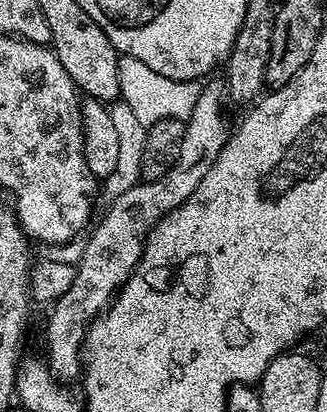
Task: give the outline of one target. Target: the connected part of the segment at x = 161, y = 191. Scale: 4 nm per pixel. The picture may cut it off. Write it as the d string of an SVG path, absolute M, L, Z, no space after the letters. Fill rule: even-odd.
M204 84L199 91L197 107L193 107L193 115L187 118L183 126L181 151L177 155L175 164L168 169L165 176L157 178L156 181L138 183L131 190L125 191L121 196L114 198L109 204L111 206L108 207L107 214L100 219L99 226L97 226L97 221L94 228L90 230L90 233L92 232L91 238L86 238L84 253L78 261L73 285L69 287L69 291L57 298L49 309L51 310L51 318L47 321L45 360L60 382L71 383L75 376L75 380L80 376L81 354L83 353L83 342L87 340L87 327L100 313L106 310L120 287L127 282L129 275L137 267L137 263L143 254L143 245L147 241L147 236L151 234L151 228L161 218L179 208L181 203L185 203L185 199L189 199L189 195L197 189L197 183L201 183L201 179L204 178L206 173L204 167L212 165L217 159L217 155L223 150L223 145L229 136L227 117L223 114L223 101L225 102L225 89L222 84Z

